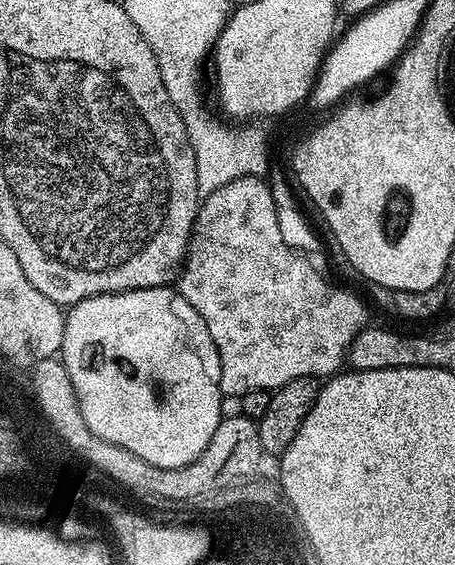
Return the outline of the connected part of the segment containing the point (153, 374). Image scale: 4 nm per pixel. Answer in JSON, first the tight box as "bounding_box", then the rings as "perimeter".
{"bounding_box":[60,287,224,468],"perimeter":[[[177,287],[141,288],[140,290],[109,292],[92,298],[84,298],[79,304],[69,305],[65,317],[64,342],[60,359],[74,387],[80,414],[84,418],[84,422],[88,422],[88,430],[92,430],[92,434],[104,438],[104,442],[112,442],[116,446],[136,454],[136,458],[144,458],[144,462],[152,462],[152,466],[179,468],[196,462],[196,458],[200,458],[200,454],[204,454],[208,442],[212,442],[212,434],[216,434],[216,426],[220,426],[220,422],[224,419],[224,411],[222,412],[224,397],[222,391],[218,389],[217,379],[212,375],[211,369],[210,372],[206,369],[201,354],[190,345],[210,346],[212,345],[212,334],[208,334],[208,326],[204,322],[204,318],[200,318],[200,314],[196,314],[194,307],[185,300]]]}

